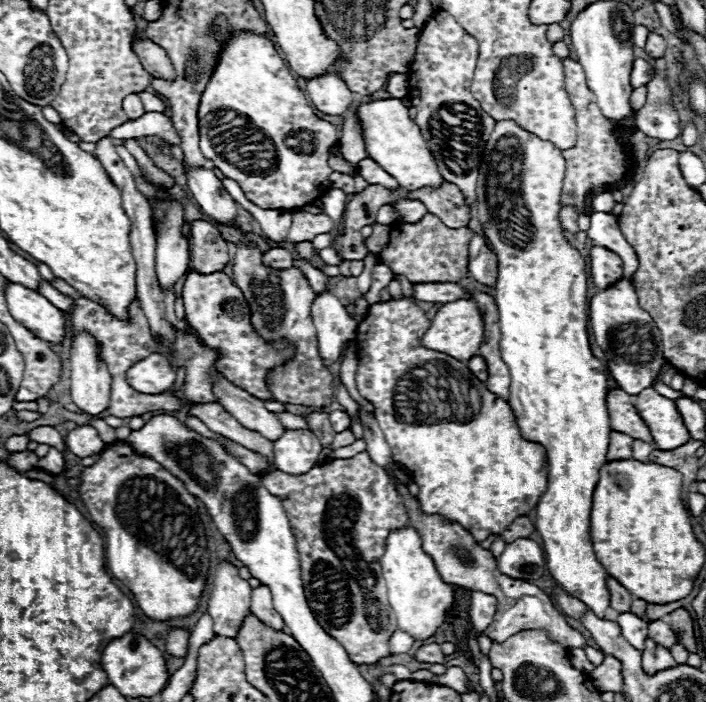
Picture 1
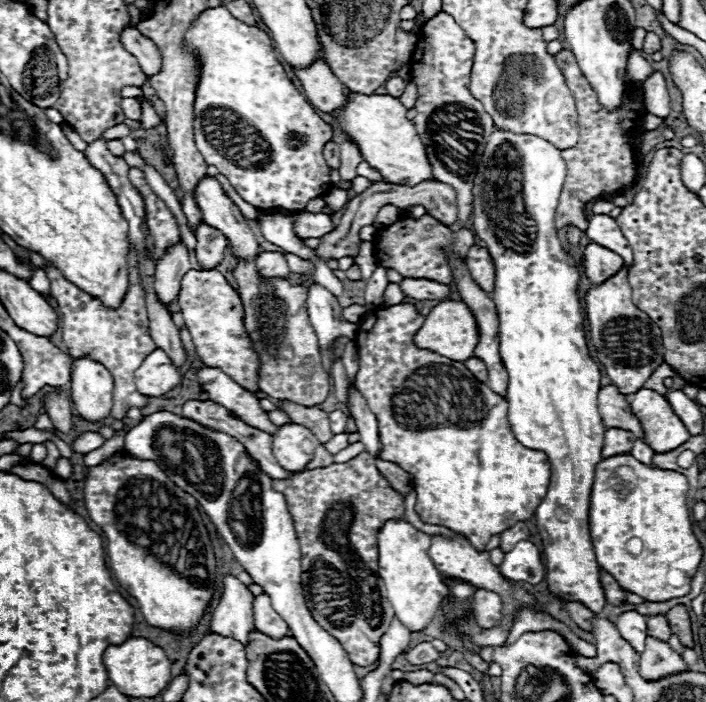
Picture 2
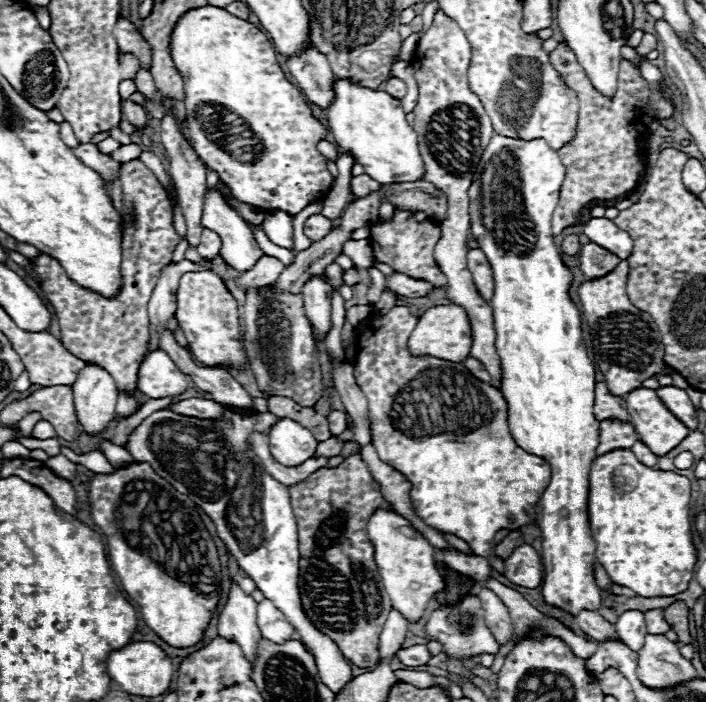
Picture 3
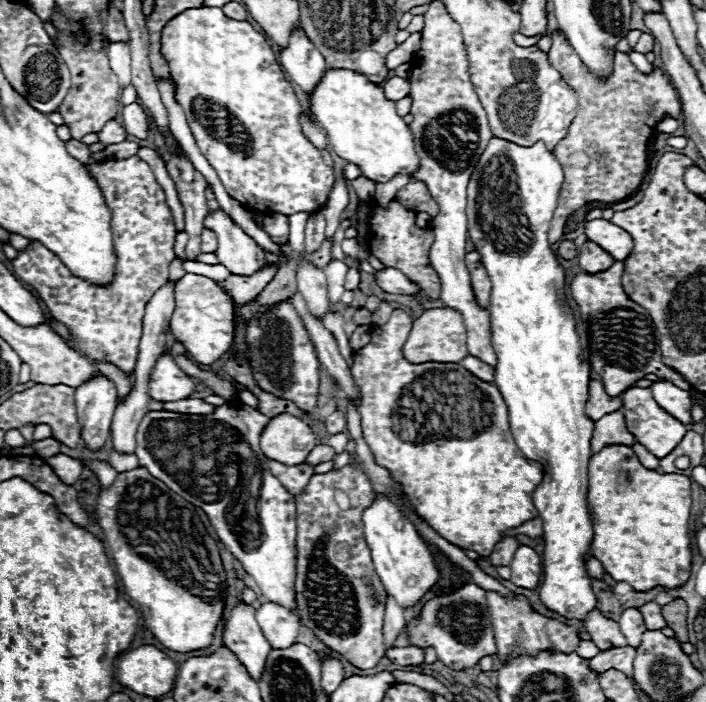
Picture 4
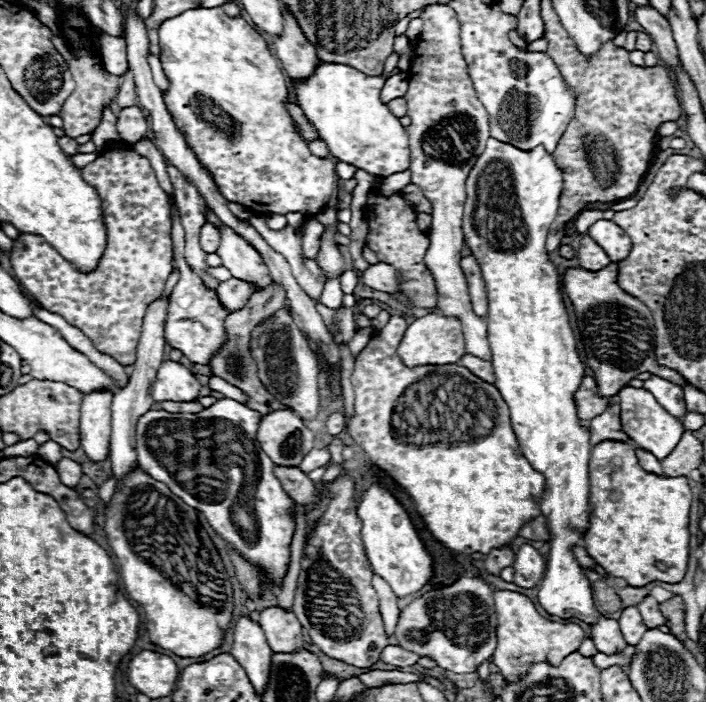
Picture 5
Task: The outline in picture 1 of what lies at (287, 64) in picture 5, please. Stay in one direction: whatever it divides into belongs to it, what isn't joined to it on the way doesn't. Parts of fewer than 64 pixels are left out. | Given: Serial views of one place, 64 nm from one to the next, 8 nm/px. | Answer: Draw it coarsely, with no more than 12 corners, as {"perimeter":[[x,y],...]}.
{"perimeter":[[334,72],[308,78],[314,108],[344,114],[354,94]]}

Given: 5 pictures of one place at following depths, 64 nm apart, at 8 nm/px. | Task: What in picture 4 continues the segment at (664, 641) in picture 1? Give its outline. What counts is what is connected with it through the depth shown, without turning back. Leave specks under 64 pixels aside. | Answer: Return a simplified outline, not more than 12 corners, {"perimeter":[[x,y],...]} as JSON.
{"perimeter":[[646,602],[638,608],[644,616],[648,630],[662,630],[662,618],[660,604]]}

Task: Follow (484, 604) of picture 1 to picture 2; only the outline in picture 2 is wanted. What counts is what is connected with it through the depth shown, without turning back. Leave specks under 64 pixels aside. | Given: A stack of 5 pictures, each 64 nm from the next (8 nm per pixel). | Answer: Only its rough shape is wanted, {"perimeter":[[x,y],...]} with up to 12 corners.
{"perimeter":[[476,590],[474,612],[482,628],[494,628],[502,616],[496,592]]}

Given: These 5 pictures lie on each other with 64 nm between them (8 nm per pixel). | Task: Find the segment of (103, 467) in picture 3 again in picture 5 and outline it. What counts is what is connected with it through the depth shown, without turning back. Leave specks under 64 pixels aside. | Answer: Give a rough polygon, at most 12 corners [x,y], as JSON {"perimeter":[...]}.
{"perimeter":[[114,478],[99,487],[100,500],[108,506],[114,494]]}

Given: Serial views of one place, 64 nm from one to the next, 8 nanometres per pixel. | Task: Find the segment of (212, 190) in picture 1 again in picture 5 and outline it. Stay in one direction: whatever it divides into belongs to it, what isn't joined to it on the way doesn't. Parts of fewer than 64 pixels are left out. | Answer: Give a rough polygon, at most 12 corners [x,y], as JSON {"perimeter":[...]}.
{"perimeter":[[224,226],[218,256],[256,292],[272,284],[262,256]]}

